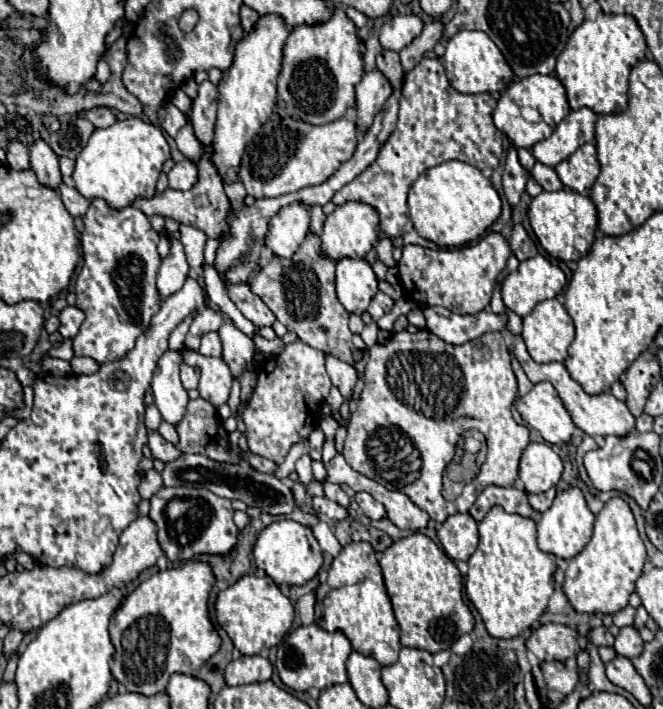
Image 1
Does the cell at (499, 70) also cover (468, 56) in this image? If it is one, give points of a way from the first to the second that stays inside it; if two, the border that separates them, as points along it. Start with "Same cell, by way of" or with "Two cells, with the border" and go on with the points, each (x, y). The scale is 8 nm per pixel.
Same cell, by way of (490, 68)

